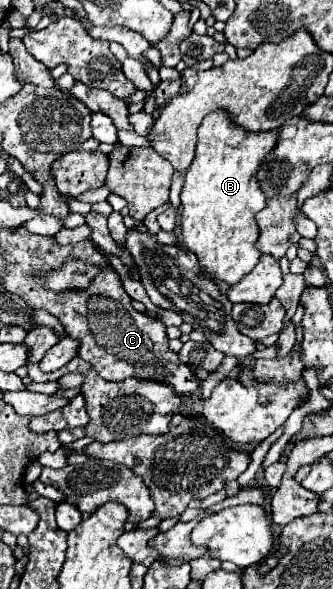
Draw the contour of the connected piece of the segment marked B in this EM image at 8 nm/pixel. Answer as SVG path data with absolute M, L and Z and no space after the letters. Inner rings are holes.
M211 112L199 126L197 132L197 150L195 150L195 158L185 174L185 184L183 184L183 192L181 192L181 236L183 240L177 242L177 248L195 252L199 258L199 266L201 266L201 276L209 278L209 280L221 280L229 286L237 284L245 274L249 274L255 264L261 258L261 250L257 248L257 240L259 240L259 224L255 220L255 214L259 210L263 210L265 206L265 196L255 180L255 172L261 164L261 160L265 158L265 154L269 154L277 142L277 130L269 130L269 132L245 132L243 128L235 126L231 122L229 116L225 116L225 112Z

